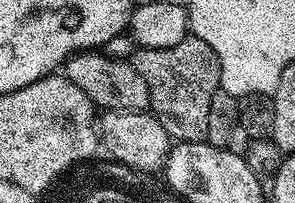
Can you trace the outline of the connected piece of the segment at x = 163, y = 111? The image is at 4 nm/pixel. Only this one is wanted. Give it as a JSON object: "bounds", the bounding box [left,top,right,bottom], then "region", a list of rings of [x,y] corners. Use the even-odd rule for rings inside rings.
{"bounds":[130,36,221,142],"region":[[[193,36],[178,40],[174,48],[137,48],[130,59],[146,80],[150,92],[150,110],[176,142],[203,142],[214,92],[221,90],[218,56],[205,40]]]}

